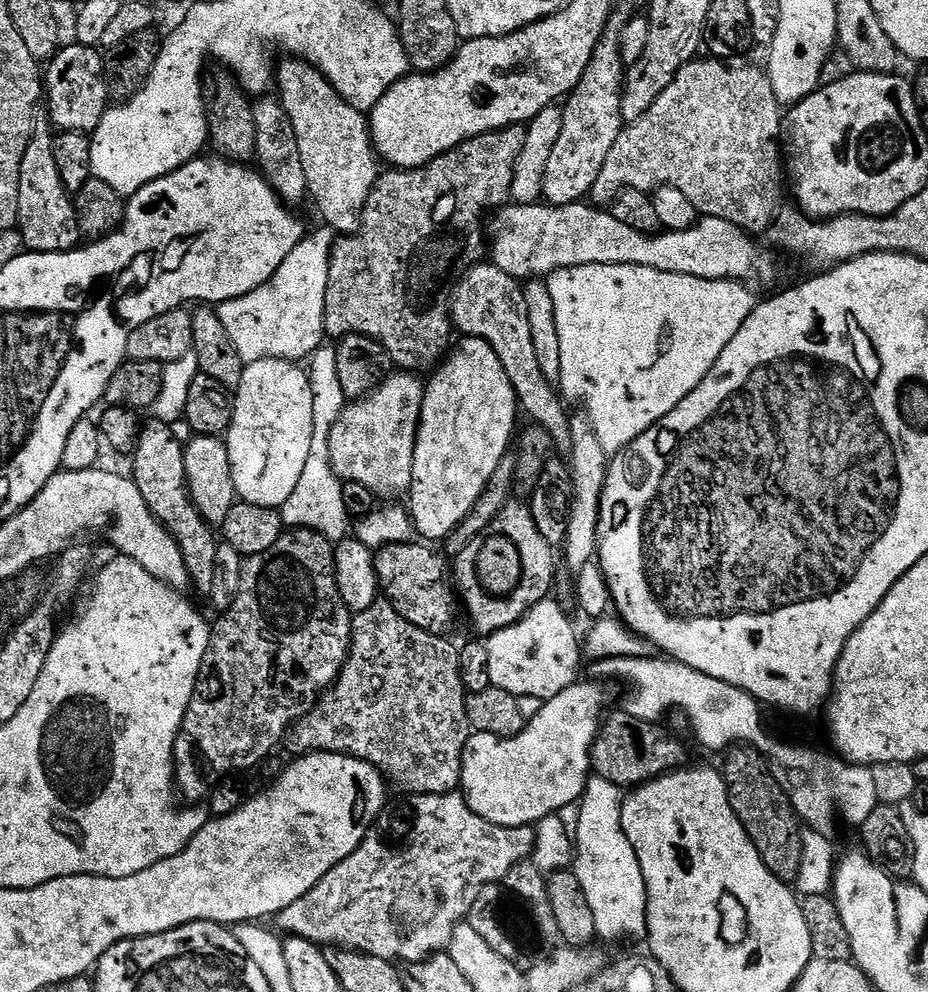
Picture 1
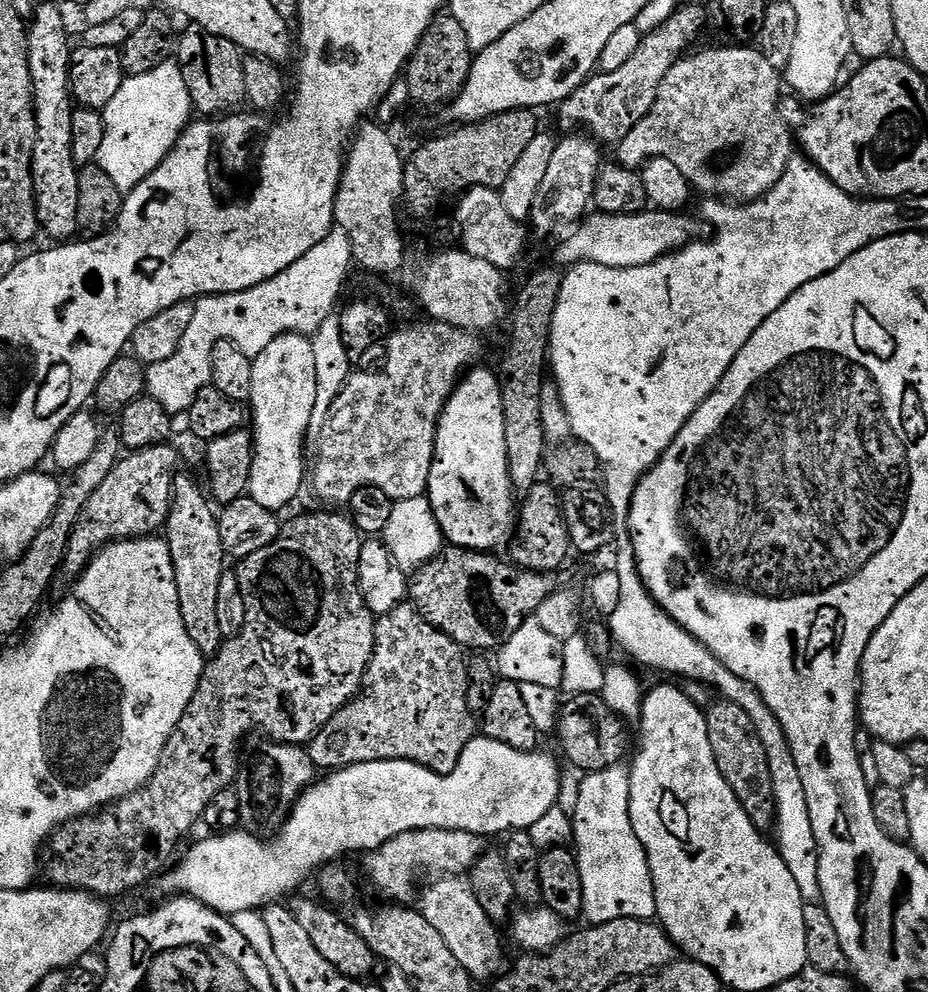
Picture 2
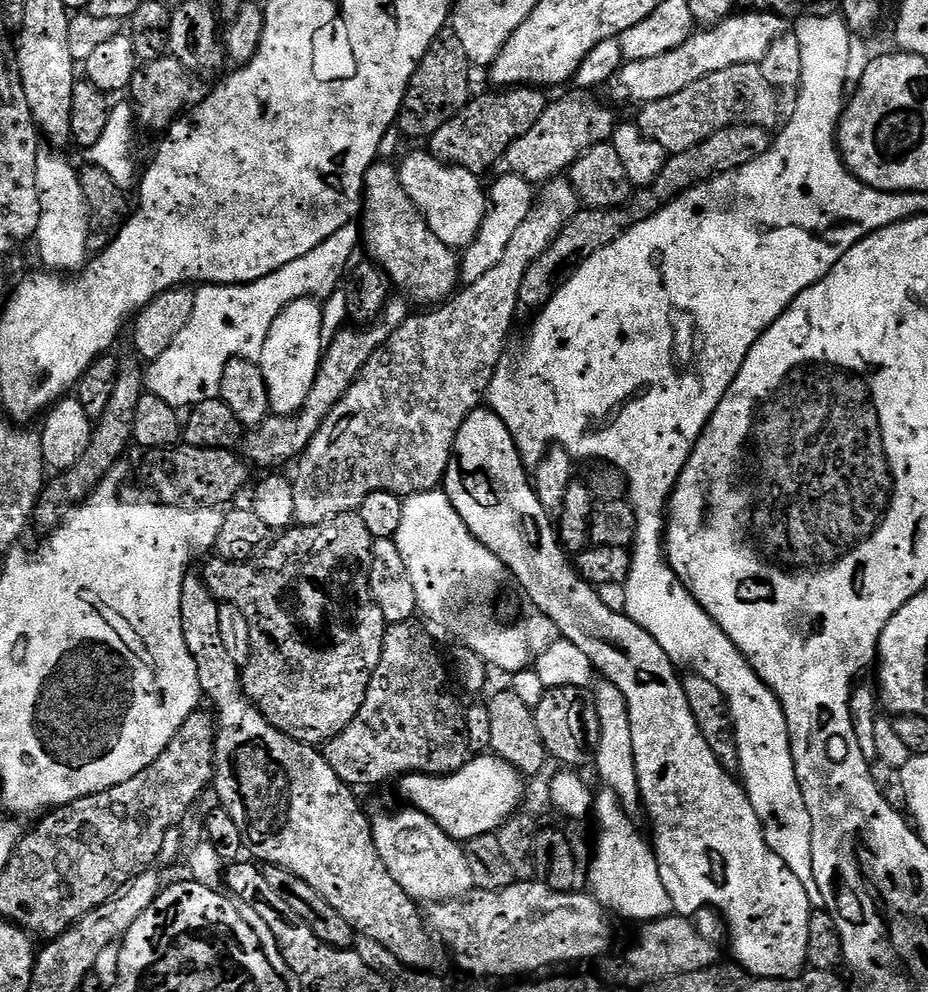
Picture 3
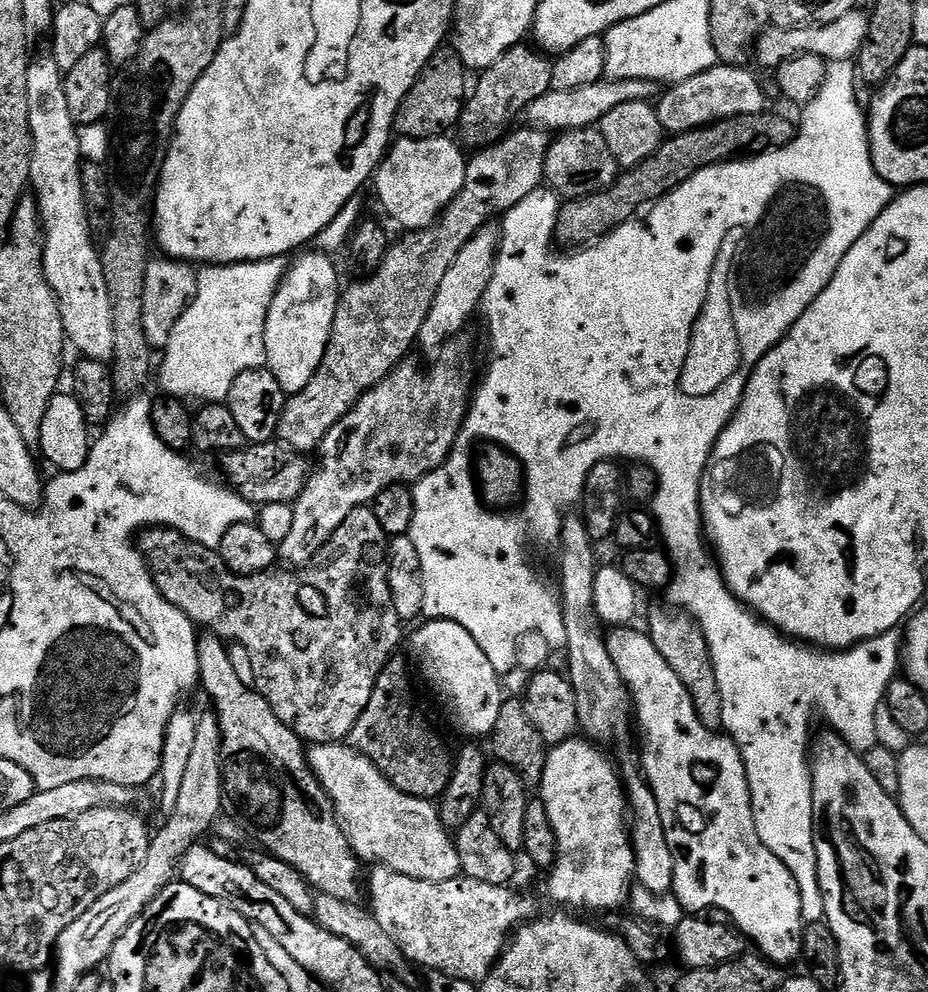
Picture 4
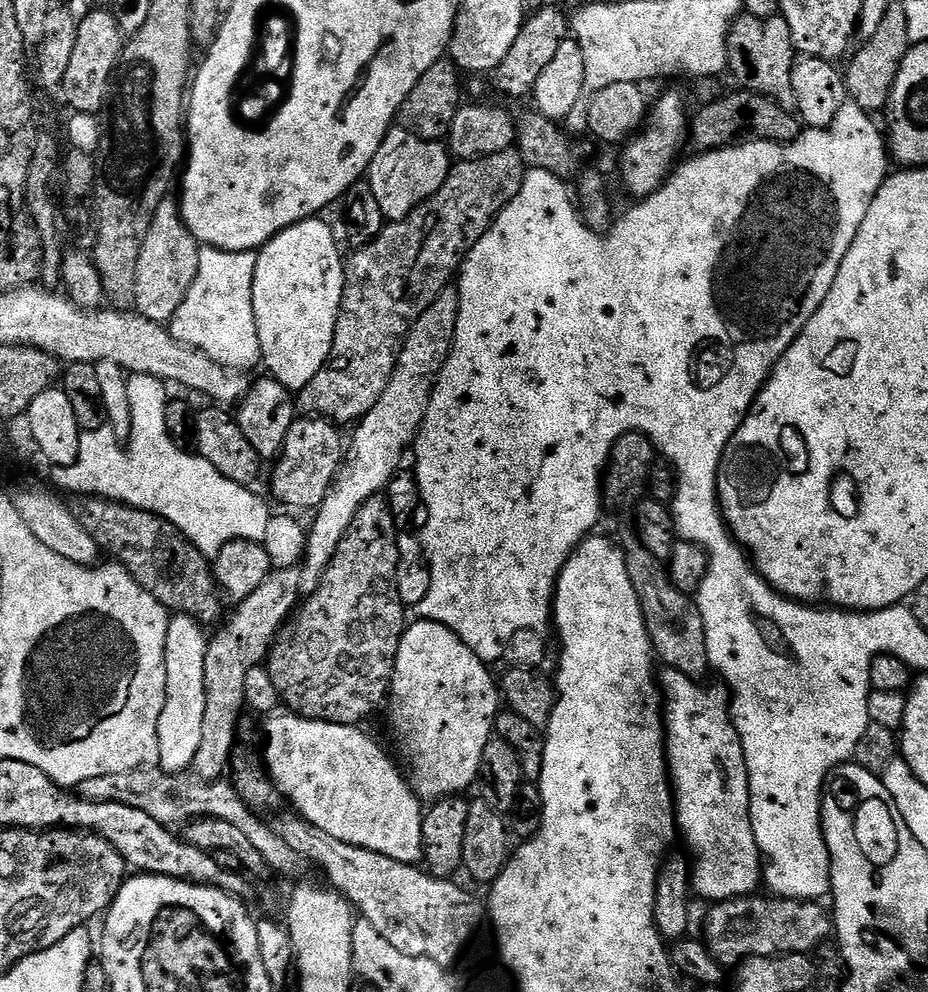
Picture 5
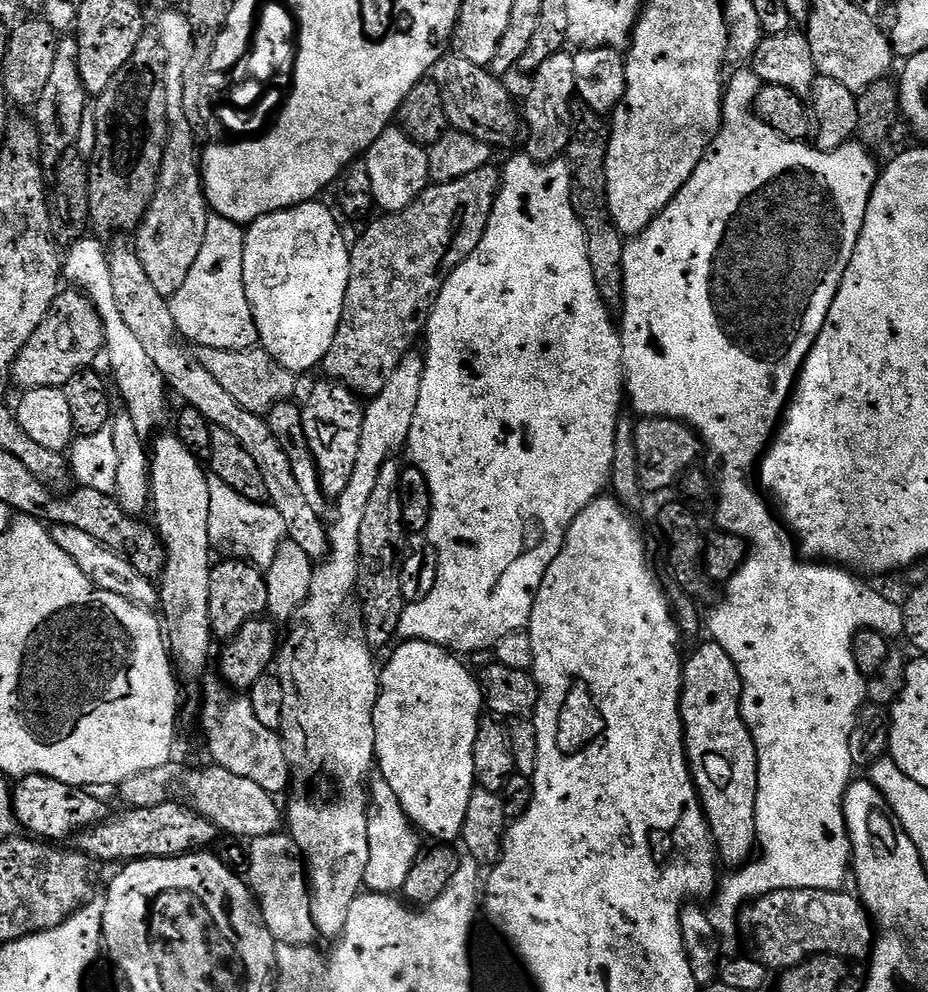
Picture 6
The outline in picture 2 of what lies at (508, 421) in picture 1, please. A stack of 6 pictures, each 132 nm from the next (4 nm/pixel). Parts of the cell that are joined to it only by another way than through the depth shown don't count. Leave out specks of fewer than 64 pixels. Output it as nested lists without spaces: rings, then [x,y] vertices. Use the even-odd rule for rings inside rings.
[[[476,366],[465,372],[444,405],[436,427],[436,453],[426,495],[449,545],[491,553],[508,535],[513,535],[518,500],[506,462],[500,377],[493,369],[491,372],[484,367]]]

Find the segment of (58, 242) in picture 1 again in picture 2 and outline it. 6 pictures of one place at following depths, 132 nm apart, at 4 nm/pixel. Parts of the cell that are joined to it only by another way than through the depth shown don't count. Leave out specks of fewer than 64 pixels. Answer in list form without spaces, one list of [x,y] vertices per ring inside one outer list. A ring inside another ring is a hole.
[[[37,3],[36,14],[31,17],[28,29],[28,61],[30,62],[30,78],[32,79],[32,105],[36,111],[36,141],[34,142],[34,158],[32,159],[32,177],[34,178],[34,190],[36,191],[36,213],[40,219],[40,226],[43,235],[48,235],[52,242],[68,242],[77,235],[78,232],[78,178],[80,168],[72,157],[72,113],[74,111],[74,101],[72,99],[72,88],[68,84],[70,78],[70,66],[72,65],[73,45],[68,45],[68,28],[64,25],[64,16],[60,13],[60,8],[56,4]]]

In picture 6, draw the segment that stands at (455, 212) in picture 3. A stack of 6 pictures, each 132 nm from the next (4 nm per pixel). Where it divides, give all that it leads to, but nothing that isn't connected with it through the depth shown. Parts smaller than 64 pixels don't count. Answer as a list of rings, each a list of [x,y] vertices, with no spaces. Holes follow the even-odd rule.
[[[389,126],[368,148],[366,159],[370,170],[372,198],[375,207],[381,208],[381,213],[401,212],[429,187],[427,151],[399,127]]]

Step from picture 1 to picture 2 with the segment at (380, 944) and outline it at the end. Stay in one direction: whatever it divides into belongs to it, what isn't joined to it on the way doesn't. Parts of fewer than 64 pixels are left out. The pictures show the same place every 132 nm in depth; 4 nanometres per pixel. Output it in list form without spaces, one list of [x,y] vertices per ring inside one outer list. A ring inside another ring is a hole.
[[[427,828],[390,838],[390,842],[381,848],[375,848],[363,857],[364,868],[368,871],[368,880],[385,896],[385,901],[404,906],[412,895],[417,895],[416,875],[419,872],[436,872],[434,874],[464,874],[476,865],[478,857],[486,851],[485,837],[475,836],[469,832],[446,830],[445,828]]]

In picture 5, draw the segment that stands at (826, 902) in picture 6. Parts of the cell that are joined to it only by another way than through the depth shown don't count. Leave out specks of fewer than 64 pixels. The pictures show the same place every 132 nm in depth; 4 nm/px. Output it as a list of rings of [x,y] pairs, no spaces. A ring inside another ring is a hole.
[[[755,895],[737,896],[735,900],[722,900],[709,907],[712,909],[709,910],[708,921],[704,924],[702,940],[708,945],[709,955],[722,966],[739,966],[751,956],[789,956],[795,952],[812,954],[833,935],[834,920],[829,913],[828,916],[824,913],[823,903],[783,898],[756,899]]]

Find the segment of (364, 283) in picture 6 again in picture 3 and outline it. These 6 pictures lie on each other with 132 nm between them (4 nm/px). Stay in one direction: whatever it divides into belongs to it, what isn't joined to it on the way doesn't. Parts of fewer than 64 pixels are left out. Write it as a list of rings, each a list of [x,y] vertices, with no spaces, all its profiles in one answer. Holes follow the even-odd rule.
[[[572,90],[561,100],[553,99],[538,122],[522,134],[506,150],[499,162],[501,173],[521,176],[534,186],[567,173],[577,158],[586,150],[609,143],[616,130],[618,117],[588,90]],[[389,299],[388,305],[384,307],[382,322],[361,327],[364,328],[361,332],[355,332],[352,326],[345,327],[330,343],[327,343],[324,359],[316,375],[314,386],[298,415],[269,415],[267,420],[261,422],[260,427],[251,429],[245,435],[242,441],[242,452],[249,465],[256,467],[257,464],[260,468],[268,468],[264,470],[272,470],[275,469],[272,468],[275,464],[290,463],[289,465],[291,465],[293,462],[299,461],[300,455],[310,446],[314,434],[318,434],[318,430],[324,419],[330,414],[330,410],[334,410],[337,402],[342,399],[346,392],[350,390],[350,386],[360,377],[360,372],[370,362],[373,354],[386,343],[390,330],[396,329],[404,320],[408,319],[410,315],[409,301],[407,299],[404,299],[405,301],[396,299]]]

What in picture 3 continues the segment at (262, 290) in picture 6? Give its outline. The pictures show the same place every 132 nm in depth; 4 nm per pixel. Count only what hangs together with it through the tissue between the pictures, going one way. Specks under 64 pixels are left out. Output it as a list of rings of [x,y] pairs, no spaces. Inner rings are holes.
[[[316,298],[290,302],[290,306],[286,306],[278,318],[274,318],[274,326],[270,326],[270,334],[266,334],[258,363],[262,378],[266,378],[272,412],[277,416],[297,415],[316,381],[326,349],[322,338],[321,305],[321,301]]]

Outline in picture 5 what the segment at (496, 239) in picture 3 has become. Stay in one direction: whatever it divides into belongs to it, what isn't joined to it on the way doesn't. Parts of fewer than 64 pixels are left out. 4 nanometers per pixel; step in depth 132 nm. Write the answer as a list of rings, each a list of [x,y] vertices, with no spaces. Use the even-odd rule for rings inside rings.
[[[449,286],[444,289],[440,297],[427,308],[422,315],[414,322],[414,326],[408,332],[408,337],[404,339],[404,344],[400,347],[400,357],[394,366],[394,374],[382,390],[382,398],[374,402],[374,410],[370,410],[355,425],[352,440],[350,436],[350,455],[345,459],[340,473],[336,475],[336,481],[332,484],[332,489],[326,494],[326,498],[320,503],[316,516],[312,520],[312,528],[306,532],[306,547],[300,573],[302,574],[301,593],[310,594],[318,585],[324,571],[328,569],[328,563],[334,558],[342,538],[350,530],[354,518],[358,514],[360,507],[370,499],[371,496],[381,495],[387,489],[392,475],[401,471],[400,459],[404,456],[404,451],[413,447],[414,441],[424,424],[424,416],[428,413],[428,399],[432,396],[432,387],[436,385],[436,377],[440,375],[446,358],[452,349],[452,339],[458,326],[458,306],[460,305],[460,294],[455,287]]]

